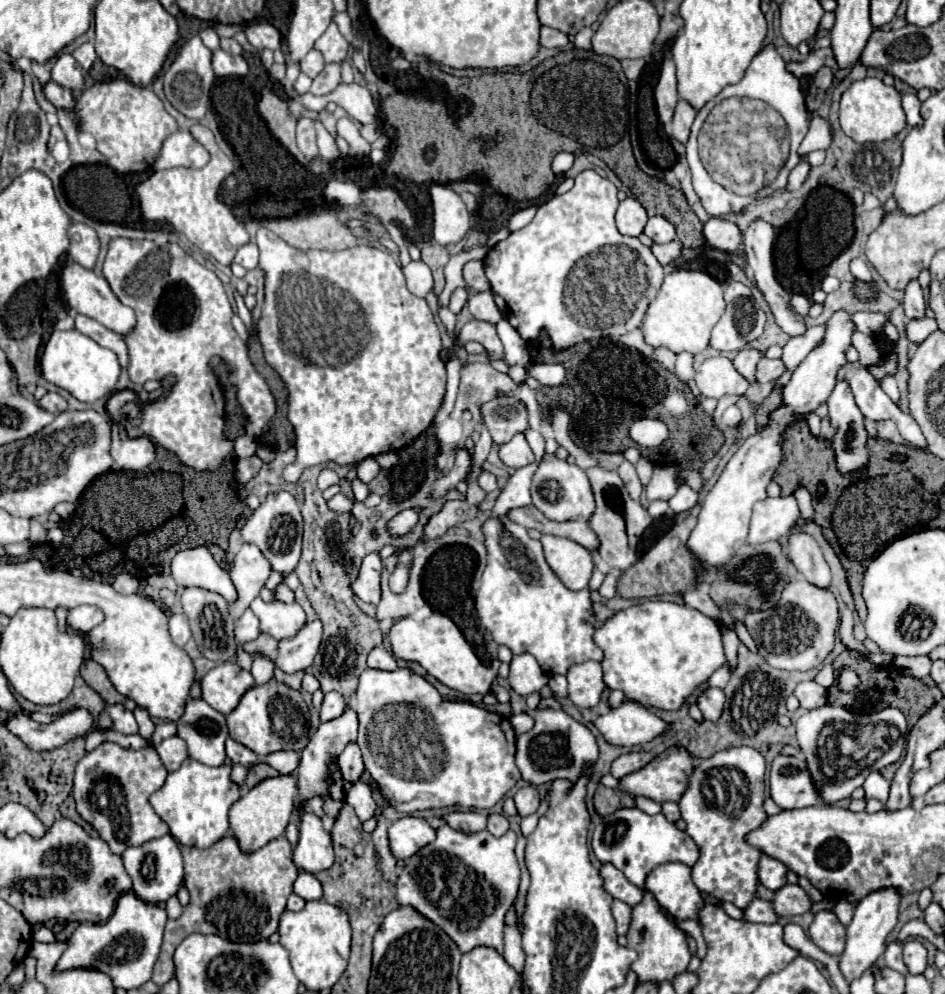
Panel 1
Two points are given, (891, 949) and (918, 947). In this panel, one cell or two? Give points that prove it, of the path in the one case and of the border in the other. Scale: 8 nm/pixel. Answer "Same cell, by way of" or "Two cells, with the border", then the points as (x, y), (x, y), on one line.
Two cells, with the border (903, 946), (903, 959), (906, 963), (906, 966), (908, 967), (909, 973)

